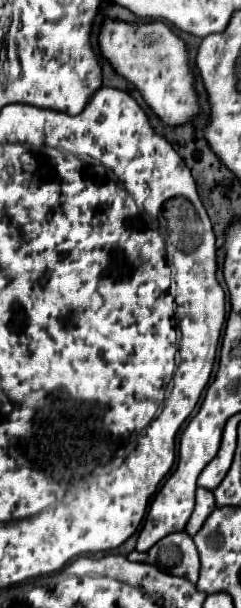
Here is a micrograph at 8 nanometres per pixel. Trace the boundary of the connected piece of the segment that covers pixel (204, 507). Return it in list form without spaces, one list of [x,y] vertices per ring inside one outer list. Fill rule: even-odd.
[[[197,487],[197,503],[195,503],[195,511],[185,527],[185,531],[193,537],[201,525],[205,523],[205,519],[211,515],[211,511],[215,509],[215,497],[209,489],[203,489],[203,487]]]

